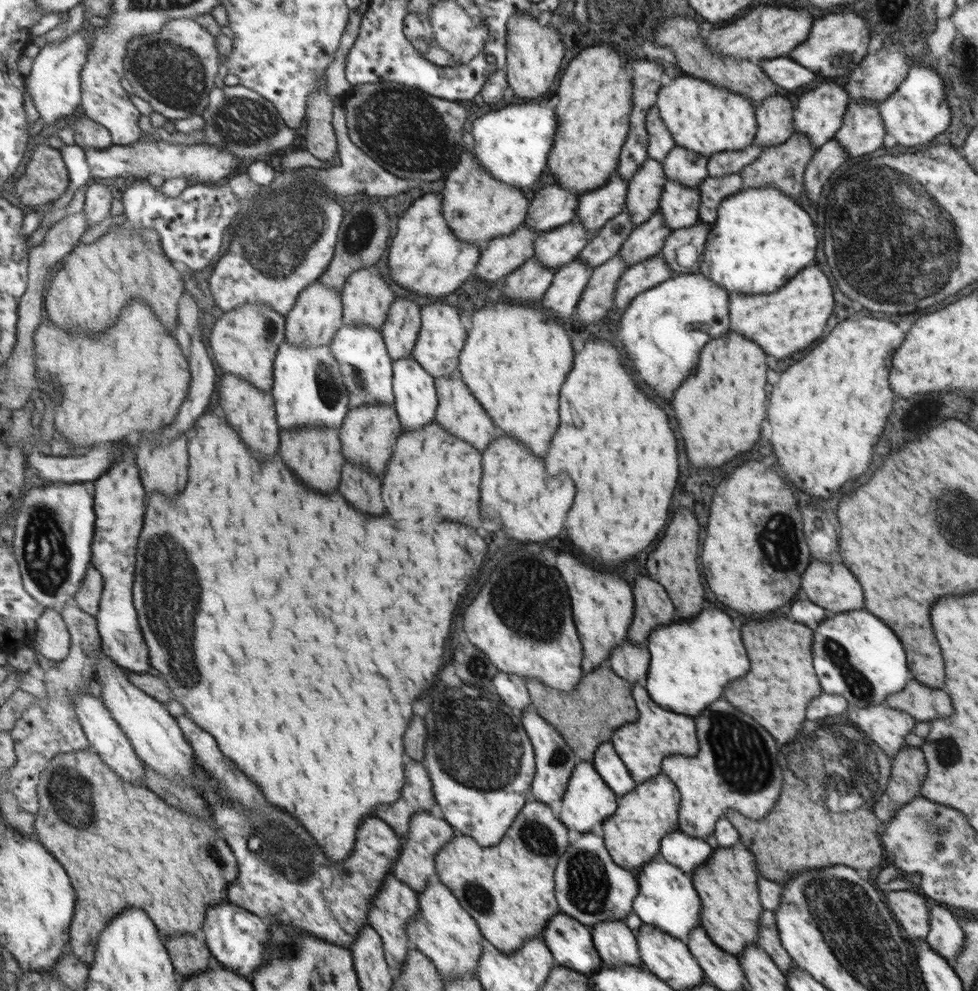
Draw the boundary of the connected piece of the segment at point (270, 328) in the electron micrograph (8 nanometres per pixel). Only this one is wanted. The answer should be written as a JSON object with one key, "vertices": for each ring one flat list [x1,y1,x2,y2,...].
{"vertices":[[264,303,239,306,215,323,210,340,215,359,225,374,244,377,266,391,274,390,276,357,287,341,287,318,281,312]]}

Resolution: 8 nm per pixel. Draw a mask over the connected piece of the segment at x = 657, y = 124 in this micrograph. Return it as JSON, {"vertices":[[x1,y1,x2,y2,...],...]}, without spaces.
{"vertices":[[656,105,650,108,645,119,649,134,647,154,650,159,656,159,662,162,665,156,670,153,672,147,676,145,675,140,661,119,659,108]]}

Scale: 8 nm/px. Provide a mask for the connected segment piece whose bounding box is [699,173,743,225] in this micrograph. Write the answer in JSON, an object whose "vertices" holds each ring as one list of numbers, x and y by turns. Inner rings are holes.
{"vertices":[[740,173,727,174,721,177,708,175,700,184,702,204,699,208,699,220,712,225,718,220,719,206,731,194,743,188,743,177]]}

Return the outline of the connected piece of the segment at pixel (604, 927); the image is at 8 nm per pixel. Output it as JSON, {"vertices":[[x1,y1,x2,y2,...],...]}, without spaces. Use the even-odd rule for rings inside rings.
{"vertices":[[624,920,602,921,593,926,592,936,604,965,615,967,627,964,646,969,638,950,635,934]]}

